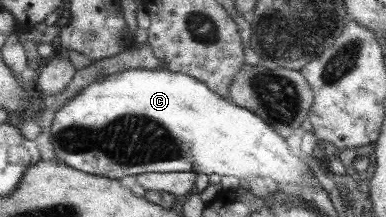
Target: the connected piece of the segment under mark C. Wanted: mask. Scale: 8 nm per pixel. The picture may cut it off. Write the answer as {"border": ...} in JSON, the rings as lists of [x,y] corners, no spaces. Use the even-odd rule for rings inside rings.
{"border":[[[127,69],[123,73],[115,73],[107,76],[102,82],[92,84],[85,87],[77,97],[73,97],[65,107],[60,110],[48,120],[48,127],[51,131],[52,142],[56,149],[56,154],[59,157],[59,162],[66,163],[68,166],[73,166],[73,169],[81,170],[85,173],[93,175],[124,179],[126,176],[133,177],[134,175],[153,172],[153,173],[167,173],[167,172],[193,172],[203,173],[203,175],[231,175],[245,184],[250,180],[259,177],[261,180],[268,180],[277,183],[294,183],[301,185],[304,181],[318,182],[317,179],[311,175],[310,167],[303,163],[300,156],[295,157],[293,153],[289,153],[283,137],[280,136],[265,122],[258,114],[254,114],[252,110],[245,109],[242,106],[233,104],[225,98],[222,98],[215,91],[211,91],[203,82],[197,81],[197,78],[189,77],[185,73],[173,73],[167,69]]]}

